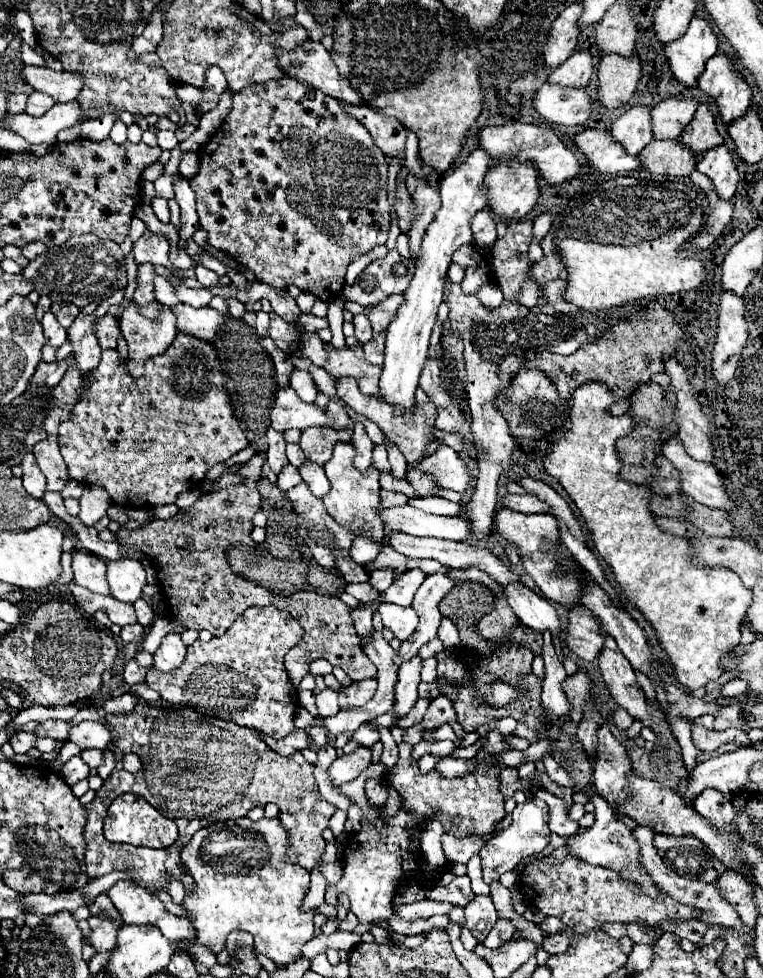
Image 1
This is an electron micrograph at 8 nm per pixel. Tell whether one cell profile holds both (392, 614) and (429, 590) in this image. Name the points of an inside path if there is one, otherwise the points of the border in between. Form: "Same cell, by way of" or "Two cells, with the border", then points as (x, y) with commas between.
Two cells, with the border (403, 642), (413, 634), (414, 629), (416, 629), (419, 623), (419, 617), (411, 606)

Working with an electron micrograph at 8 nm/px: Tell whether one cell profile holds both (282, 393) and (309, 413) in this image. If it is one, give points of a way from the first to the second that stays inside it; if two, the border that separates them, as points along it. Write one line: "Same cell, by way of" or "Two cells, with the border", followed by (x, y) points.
Same cell, by way of (295, 405)

